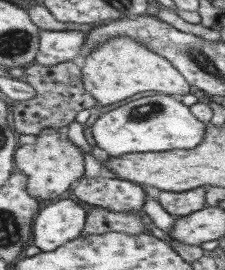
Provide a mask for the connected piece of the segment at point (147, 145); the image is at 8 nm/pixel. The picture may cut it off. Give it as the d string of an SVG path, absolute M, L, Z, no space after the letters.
M147 94L117 106L99 116L91 126L91 138L96 151L104 156L123 156L133 153L162 153L173 149L191 149L203 139L206 124L195 118L179 97Z

